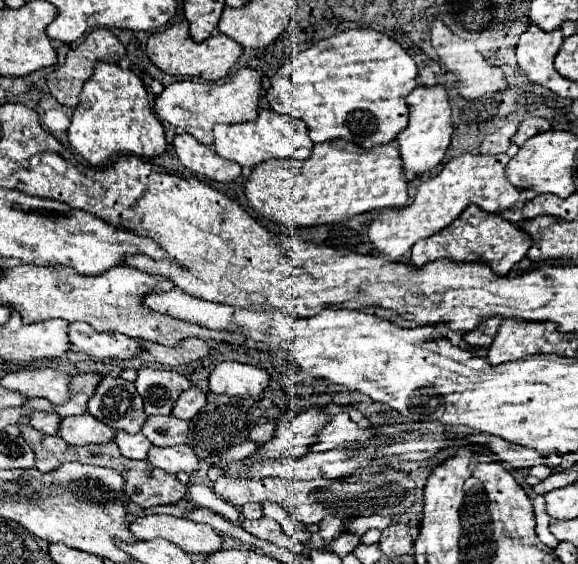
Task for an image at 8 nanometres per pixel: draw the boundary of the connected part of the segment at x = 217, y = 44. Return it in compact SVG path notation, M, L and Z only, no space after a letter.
M183 20L180 24L172 24L164 28L162 32L154 32L148 38L146 54L152 64L156 64L162 72L172 74L172 76L200 76L204 80L220 80L226 78L236 64L238 56L242 54L242 46L234 42L232 38L224 34L210 36L204 42L194 42L190 32L188 32L188 22Z

